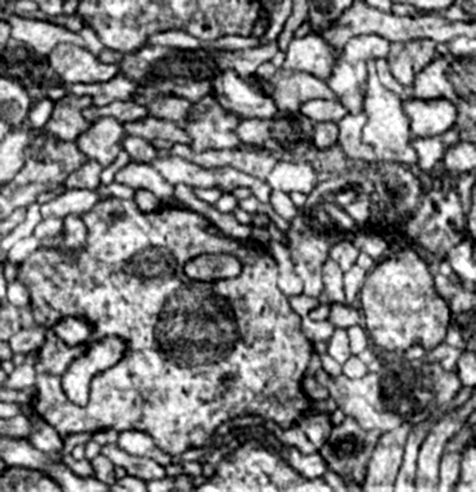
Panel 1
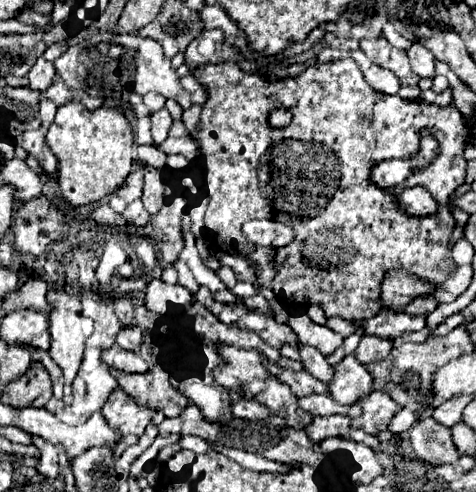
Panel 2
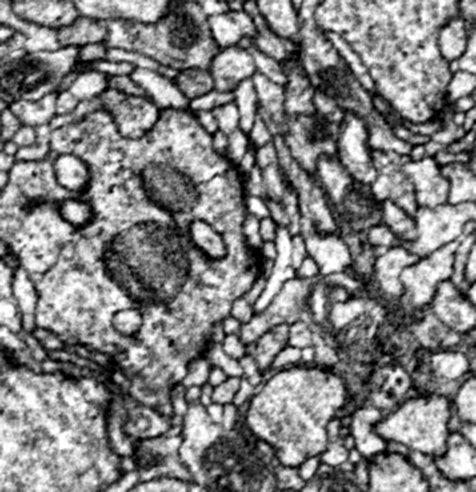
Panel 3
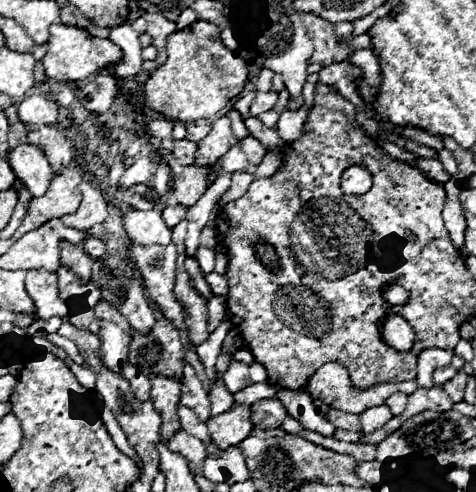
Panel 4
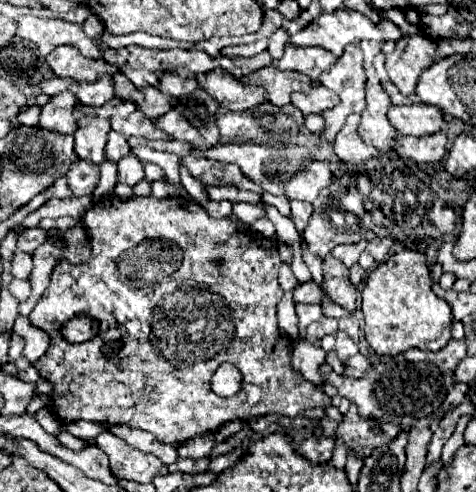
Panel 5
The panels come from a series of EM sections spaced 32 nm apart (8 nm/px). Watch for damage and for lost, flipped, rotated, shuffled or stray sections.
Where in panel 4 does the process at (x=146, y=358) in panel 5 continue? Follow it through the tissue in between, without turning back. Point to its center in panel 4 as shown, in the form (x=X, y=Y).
(x=320, y=303)

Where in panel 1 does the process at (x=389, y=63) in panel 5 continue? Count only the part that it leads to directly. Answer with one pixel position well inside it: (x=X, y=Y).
(x=407, y=58)

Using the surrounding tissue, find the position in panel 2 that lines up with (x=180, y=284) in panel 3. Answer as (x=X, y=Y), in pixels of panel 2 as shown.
(x=260, y=180)

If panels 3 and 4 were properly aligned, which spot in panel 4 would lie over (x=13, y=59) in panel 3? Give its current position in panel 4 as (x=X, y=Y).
(x=446, y=452)

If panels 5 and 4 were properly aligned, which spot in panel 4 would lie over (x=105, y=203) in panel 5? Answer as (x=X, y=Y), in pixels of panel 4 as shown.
(x=277, y=380)

